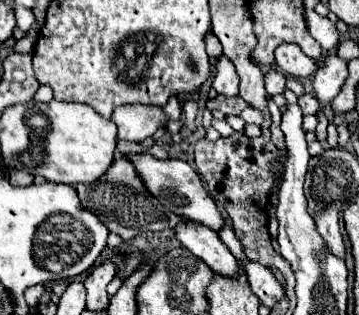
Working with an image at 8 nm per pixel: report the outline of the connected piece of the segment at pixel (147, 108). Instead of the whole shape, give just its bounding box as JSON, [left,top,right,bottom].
[112,105,168,141]

